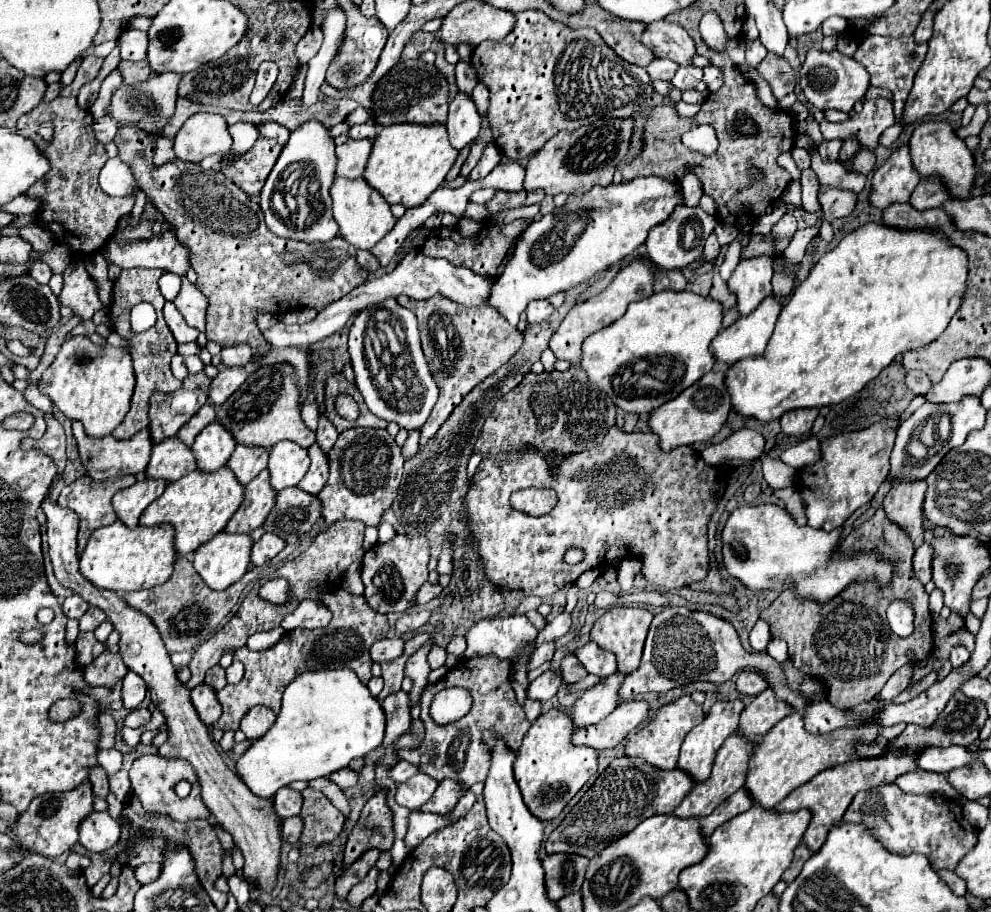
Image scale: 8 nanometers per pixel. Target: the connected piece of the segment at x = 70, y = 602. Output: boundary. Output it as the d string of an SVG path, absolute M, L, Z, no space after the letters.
M74 594L74 596L70 596L70 598L64 600L62 610L64 610L64 614L66 614L68 618L76 618L76 620L80 620L80 618L86 614L88 604L86 604L78 594Z

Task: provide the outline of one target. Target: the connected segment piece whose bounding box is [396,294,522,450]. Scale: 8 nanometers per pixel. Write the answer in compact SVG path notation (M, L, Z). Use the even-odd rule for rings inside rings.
M440 294L422 302L416 302L408 296L400 296L396 300L400 306L412 310L418 318L422 350L432 378L440 388L438 402L420 432L418 450L424 450L428 440L448 420L448 416L464 400L464 396L518 352L518 348L522 346L522 334L514 334L514 328L508 326L508 322L500 318L500 314L492 308L458 306L456 302L450 302Z

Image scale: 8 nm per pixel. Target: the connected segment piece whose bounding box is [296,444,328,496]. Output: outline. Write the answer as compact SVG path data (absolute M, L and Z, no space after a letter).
M312 446L308 448L308 456L310 456L310 468L306 472L306 476L296 484L296 488L312 494L312 496L318 496L318 492L326 486L328 482L328 458L326 454L320 450L320 446Z

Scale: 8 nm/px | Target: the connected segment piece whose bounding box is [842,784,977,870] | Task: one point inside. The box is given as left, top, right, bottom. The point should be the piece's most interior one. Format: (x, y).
(904, 823)

